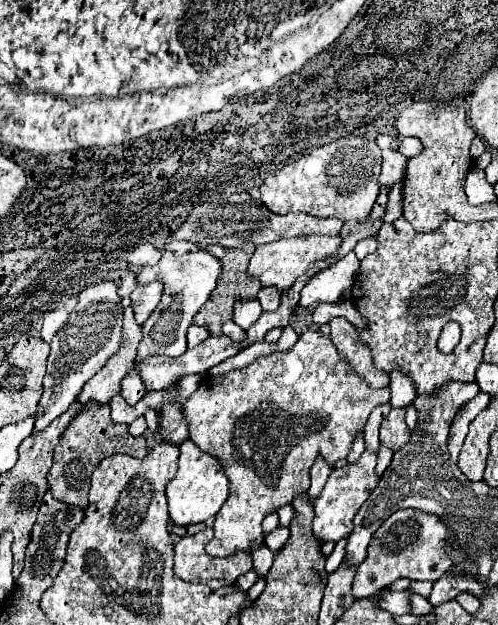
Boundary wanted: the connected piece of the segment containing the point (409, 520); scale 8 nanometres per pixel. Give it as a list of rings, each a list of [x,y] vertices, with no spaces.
[[[398,510],[390,518],[384,520],[384,524],[374,532],[368,554],[364,562],[358,566],[352,594],[354,598],[372,596],[378,590],[390,586],[398,578],[410,578],[410,580],[438,580],[456,560],[464,560],[464,552],[460,548],[448,550],[444,544],[450,540],[452,534],[448,532],[446,524],[442,524],[440,518],[420,512],[420,510]]]

